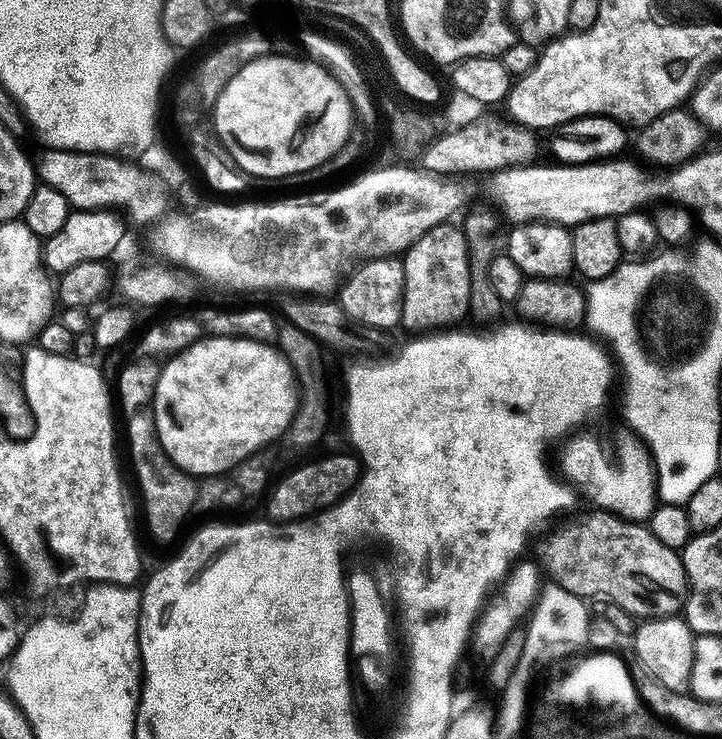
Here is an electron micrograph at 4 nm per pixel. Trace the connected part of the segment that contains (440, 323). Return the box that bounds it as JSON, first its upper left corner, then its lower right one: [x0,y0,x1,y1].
[403,222,470,330]

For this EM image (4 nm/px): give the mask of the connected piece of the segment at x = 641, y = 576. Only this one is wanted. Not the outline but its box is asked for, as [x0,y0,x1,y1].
[543,510,685,617]

